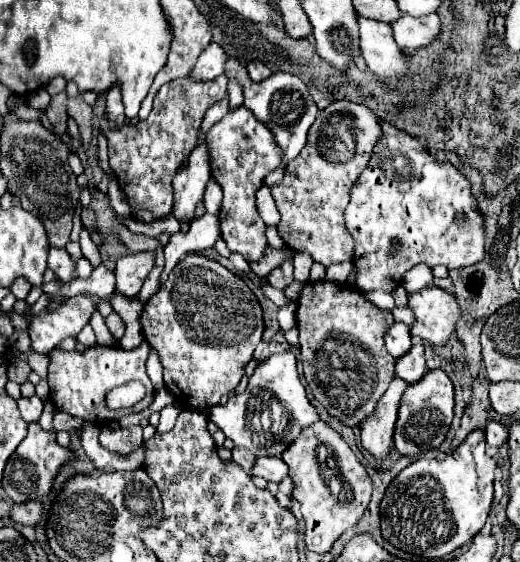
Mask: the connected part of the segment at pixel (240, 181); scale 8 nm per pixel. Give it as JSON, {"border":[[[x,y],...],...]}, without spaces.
{"border":[[[246,107],[230,109],[216,125],[208,129],[206,147],[210,153],[210,169],[212,179],[224,191],[224,203],[220,209],[220,231],[232,253],[240,253],[246,261],[258,261],[266,249],[266,225],[256,211],[256,191],[262,187],[264,175],[280,163],[280,147],[272,143],[272,135],[268,135],[268,127],[260,123],[252,111]]]}

